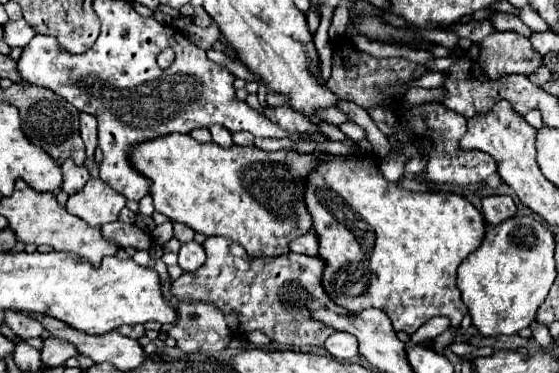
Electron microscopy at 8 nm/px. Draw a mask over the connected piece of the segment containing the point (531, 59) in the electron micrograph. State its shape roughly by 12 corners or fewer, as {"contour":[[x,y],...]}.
{"contour":[[495,31],[477,45],[491,79],[529,75],[543,65],[531,41]]}

